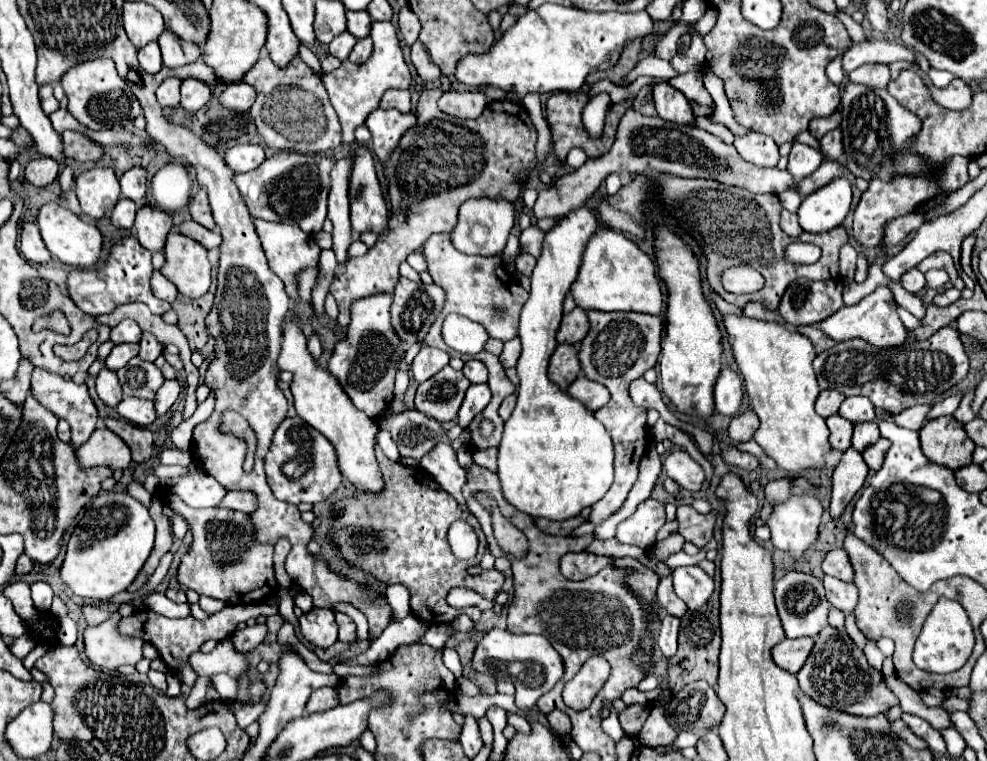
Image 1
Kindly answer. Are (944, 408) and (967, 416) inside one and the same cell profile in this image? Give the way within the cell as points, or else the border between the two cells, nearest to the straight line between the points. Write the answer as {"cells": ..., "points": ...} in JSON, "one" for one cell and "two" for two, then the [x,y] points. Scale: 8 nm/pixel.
{"cells":"two","points":[[952,416],[952,413],[959,407],[960,399],[962,399],[962,397]]}

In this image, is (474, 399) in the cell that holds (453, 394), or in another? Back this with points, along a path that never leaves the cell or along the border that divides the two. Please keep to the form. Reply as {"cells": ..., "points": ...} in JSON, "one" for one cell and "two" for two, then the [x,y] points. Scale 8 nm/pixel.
{"cells":"two","points":[[455,423],[461,404],[463,403],[465,394],[467,393],[467,390],[469,389],[469,386],[471,386],[472,383]]}

